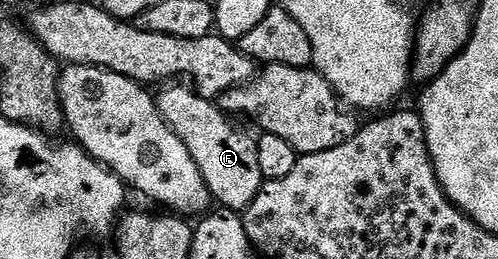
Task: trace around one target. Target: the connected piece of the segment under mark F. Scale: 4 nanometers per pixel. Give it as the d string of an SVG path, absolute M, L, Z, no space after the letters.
M167 84L157 94L159 114L173 128L173 132L189 148L193 164L201 168L201 176L209 188L212 199L224 211L242 212L253 204L257 192L265 181L261 164L257 164L257 141L234 126L232 119L219 109L212 99L202 98L187 84Z

